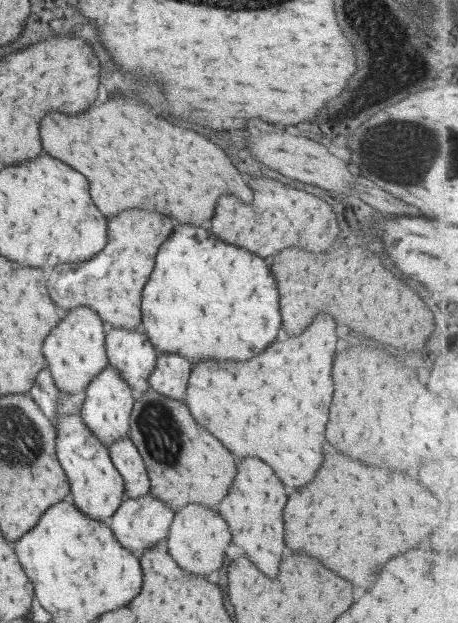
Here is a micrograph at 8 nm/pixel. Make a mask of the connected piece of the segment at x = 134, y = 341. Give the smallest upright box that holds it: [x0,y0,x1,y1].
[105,324,157,398]

